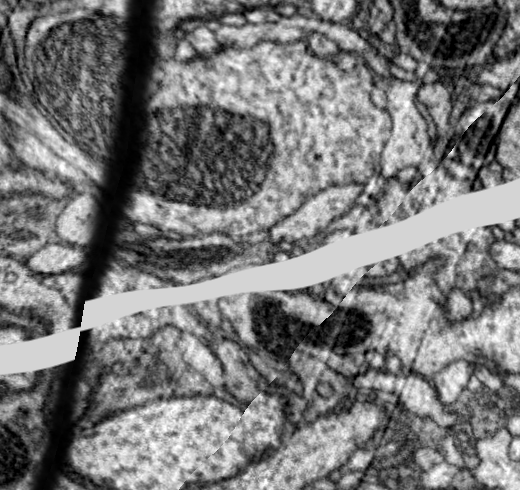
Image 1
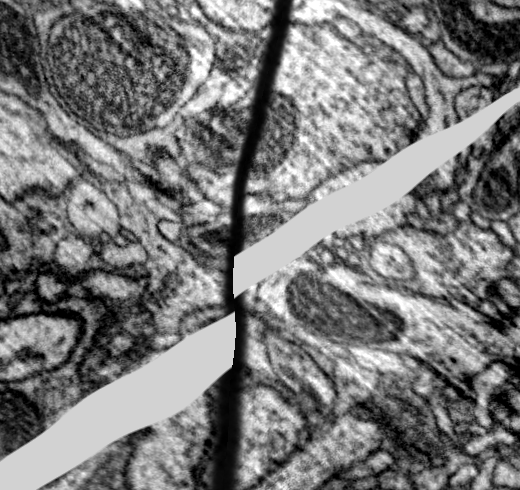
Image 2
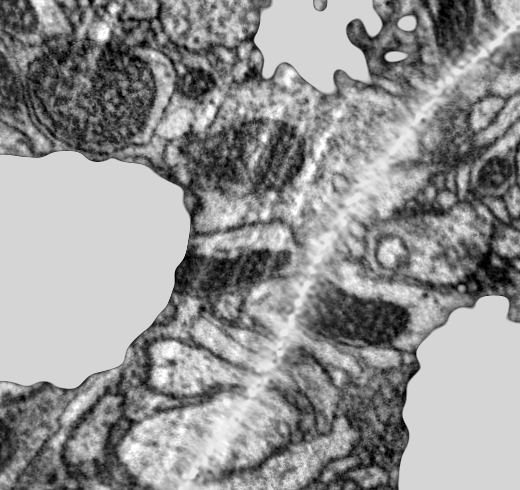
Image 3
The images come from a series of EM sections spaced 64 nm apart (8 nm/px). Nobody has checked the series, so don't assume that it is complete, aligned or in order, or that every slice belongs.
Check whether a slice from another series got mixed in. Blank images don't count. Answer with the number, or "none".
none

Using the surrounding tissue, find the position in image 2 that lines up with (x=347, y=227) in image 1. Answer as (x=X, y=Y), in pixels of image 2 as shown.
(x=393, y=240)

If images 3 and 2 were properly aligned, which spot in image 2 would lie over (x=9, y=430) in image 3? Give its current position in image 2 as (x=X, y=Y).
(x=37, y=405)

